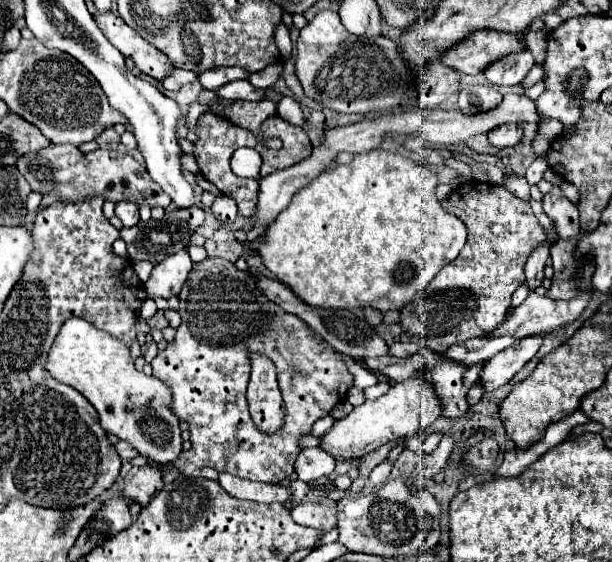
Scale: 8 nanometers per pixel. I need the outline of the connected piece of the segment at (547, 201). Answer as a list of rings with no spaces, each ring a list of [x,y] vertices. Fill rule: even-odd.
[[[554,186],[542,200],[544,212],[554,220],[560,238],[576,238],[580,234],[578,206],[570,202],[560,186]]]

